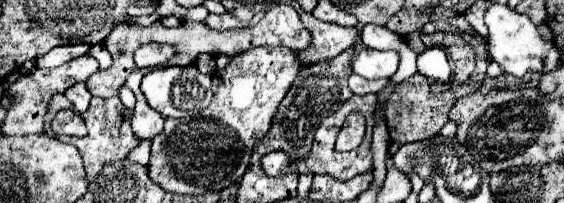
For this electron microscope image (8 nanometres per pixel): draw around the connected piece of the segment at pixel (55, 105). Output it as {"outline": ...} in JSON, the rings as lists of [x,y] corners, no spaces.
{"outline":[[[57,95],[57,97],[53,97],[53,101],[49,101],[49,109],[47,109],[47,115],[45,115],[45,133],[47,133],[49,137],[55,135],[55,133],[51,133],[51,119],[55,117],[57,111],[67,109],[69,105],[71,105],[71,103],[69,103],[69,99],[67,99],[65,95]]]}

